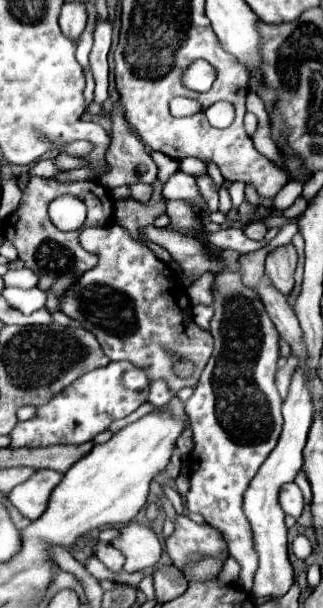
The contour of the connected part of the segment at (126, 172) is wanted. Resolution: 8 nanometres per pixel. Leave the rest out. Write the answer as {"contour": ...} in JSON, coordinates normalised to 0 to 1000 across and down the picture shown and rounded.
{"contour":[[[359,168],[359,171],[353,171],[353,178],[347,178],[347,184],[341,184],[341,197],[347,197],[347,237],[341,237],[334,253],[328,253],[328,263],[334,263],[341,280],[310,293],[310,303],[328,306],[334,313],[353,313],[353,309],[390,306],[390,303],[421,303],[421,299],[471,303],[477,293],[489,289],[483,270],[477,270],[477,263],[464,260],[464,253],[446,247],[440,230],[402,214],[402,207],[396,207],[396,201],[390,201],[390,191],[384,191],[384,174],[378,174],[378,168]]]}

